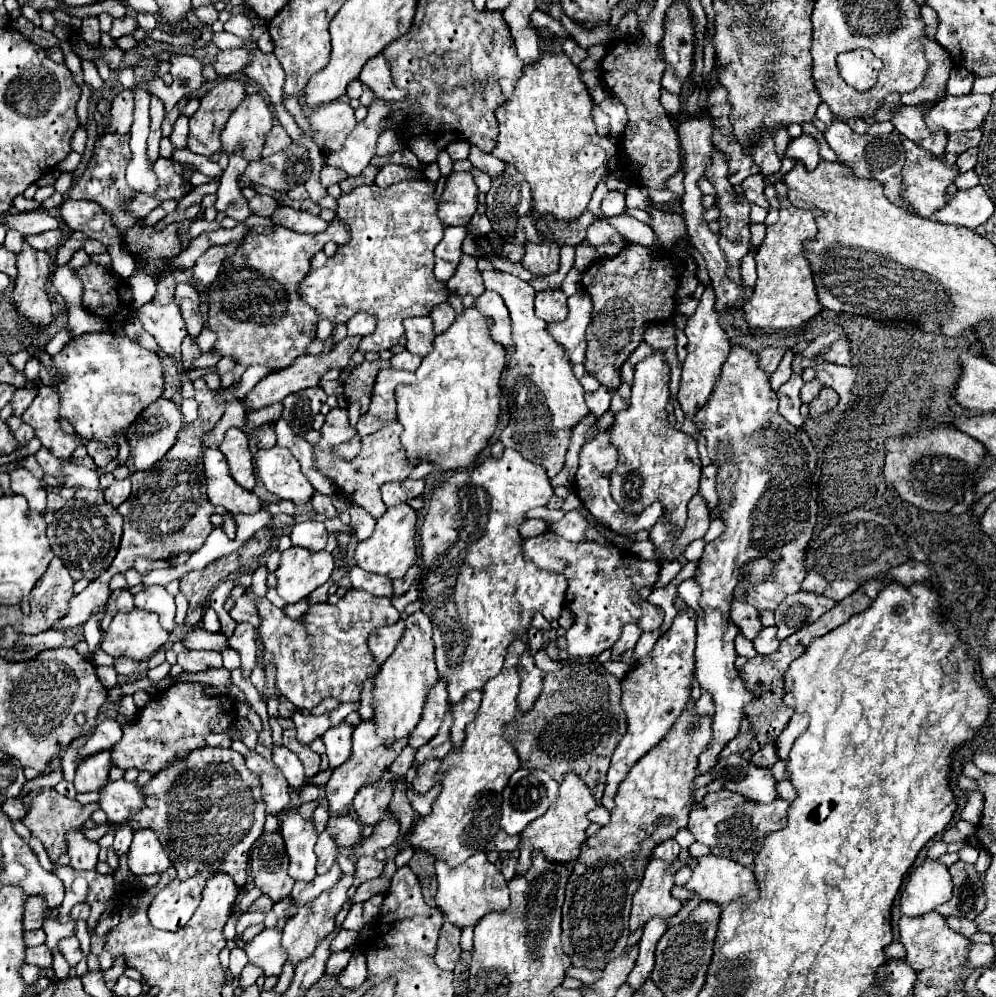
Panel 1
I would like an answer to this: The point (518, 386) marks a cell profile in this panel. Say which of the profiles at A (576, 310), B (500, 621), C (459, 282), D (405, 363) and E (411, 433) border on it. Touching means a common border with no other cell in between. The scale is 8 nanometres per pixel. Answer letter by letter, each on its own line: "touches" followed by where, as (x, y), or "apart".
A: touches (559, 343)
B: touches (530, 460)
C: touches (482, 280)
D: apart
E: touches (502, 371)

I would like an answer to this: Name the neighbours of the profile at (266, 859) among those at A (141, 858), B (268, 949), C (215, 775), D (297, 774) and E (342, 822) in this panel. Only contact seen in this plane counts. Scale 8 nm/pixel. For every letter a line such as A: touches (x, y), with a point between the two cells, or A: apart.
A: apart
B: apart
C: touches (250, 851)
D: apart
E: apart

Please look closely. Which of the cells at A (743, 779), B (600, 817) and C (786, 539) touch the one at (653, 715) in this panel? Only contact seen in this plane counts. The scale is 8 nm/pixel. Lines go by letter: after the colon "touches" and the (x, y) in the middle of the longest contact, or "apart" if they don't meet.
A: apart
B: touches (604, 806)
C: touches (694, 644)

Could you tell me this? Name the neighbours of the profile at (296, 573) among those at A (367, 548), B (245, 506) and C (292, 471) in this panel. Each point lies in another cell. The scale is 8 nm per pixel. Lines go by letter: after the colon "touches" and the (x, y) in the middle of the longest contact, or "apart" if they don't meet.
A: apart
B: apart
C: apart

